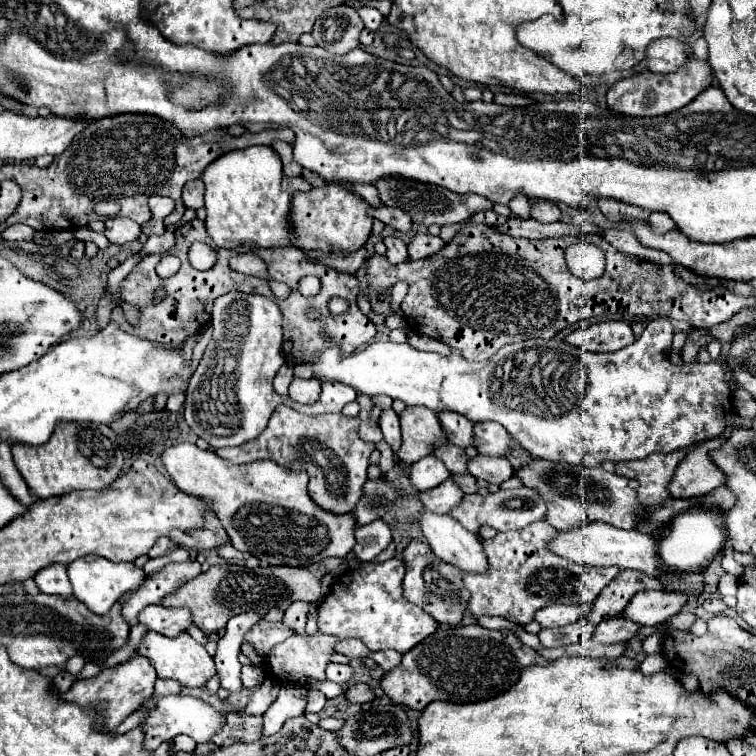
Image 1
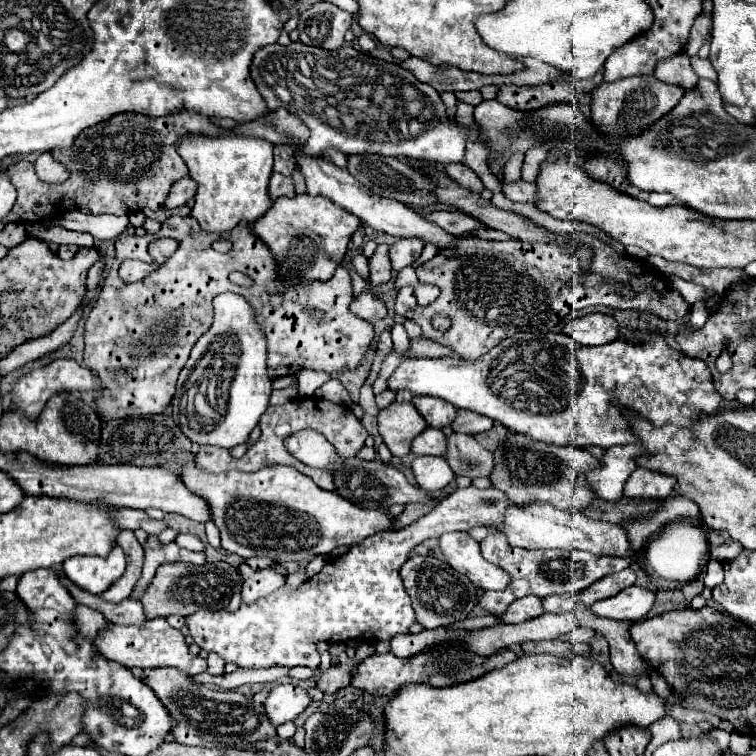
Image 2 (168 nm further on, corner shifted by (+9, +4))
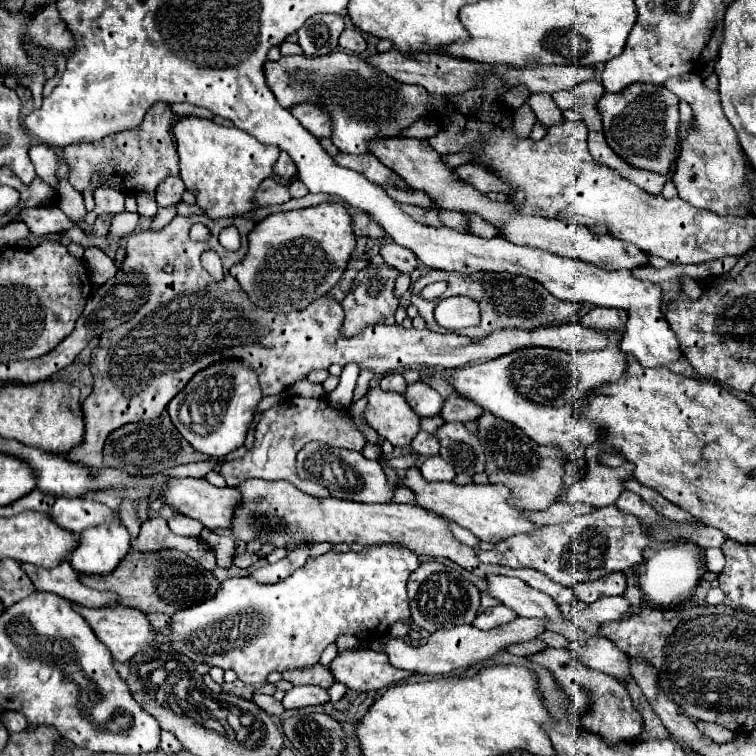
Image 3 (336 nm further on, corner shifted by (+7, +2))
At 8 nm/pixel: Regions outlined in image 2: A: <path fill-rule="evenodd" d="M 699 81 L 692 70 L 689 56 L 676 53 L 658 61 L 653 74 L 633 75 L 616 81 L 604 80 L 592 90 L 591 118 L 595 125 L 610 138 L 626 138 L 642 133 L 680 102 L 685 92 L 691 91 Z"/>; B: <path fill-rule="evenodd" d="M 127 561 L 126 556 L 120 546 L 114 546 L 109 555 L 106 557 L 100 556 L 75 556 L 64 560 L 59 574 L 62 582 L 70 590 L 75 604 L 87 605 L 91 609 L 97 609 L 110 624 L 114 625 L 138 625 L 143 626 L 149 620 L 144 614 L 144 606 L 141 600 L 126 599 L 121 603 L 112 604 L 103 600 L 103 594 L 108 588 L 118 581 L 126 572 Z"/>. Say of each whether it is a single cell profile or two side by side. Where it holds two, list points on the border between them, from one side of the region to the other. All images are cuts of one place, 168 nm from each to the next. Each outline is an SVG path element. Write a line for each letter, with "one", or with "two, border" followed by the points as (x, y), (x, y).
A: two, border (652, 74), (667, 84), (681, 86), (685, 91)
B: two, border (60, 571), (77, 587), (102, 596)

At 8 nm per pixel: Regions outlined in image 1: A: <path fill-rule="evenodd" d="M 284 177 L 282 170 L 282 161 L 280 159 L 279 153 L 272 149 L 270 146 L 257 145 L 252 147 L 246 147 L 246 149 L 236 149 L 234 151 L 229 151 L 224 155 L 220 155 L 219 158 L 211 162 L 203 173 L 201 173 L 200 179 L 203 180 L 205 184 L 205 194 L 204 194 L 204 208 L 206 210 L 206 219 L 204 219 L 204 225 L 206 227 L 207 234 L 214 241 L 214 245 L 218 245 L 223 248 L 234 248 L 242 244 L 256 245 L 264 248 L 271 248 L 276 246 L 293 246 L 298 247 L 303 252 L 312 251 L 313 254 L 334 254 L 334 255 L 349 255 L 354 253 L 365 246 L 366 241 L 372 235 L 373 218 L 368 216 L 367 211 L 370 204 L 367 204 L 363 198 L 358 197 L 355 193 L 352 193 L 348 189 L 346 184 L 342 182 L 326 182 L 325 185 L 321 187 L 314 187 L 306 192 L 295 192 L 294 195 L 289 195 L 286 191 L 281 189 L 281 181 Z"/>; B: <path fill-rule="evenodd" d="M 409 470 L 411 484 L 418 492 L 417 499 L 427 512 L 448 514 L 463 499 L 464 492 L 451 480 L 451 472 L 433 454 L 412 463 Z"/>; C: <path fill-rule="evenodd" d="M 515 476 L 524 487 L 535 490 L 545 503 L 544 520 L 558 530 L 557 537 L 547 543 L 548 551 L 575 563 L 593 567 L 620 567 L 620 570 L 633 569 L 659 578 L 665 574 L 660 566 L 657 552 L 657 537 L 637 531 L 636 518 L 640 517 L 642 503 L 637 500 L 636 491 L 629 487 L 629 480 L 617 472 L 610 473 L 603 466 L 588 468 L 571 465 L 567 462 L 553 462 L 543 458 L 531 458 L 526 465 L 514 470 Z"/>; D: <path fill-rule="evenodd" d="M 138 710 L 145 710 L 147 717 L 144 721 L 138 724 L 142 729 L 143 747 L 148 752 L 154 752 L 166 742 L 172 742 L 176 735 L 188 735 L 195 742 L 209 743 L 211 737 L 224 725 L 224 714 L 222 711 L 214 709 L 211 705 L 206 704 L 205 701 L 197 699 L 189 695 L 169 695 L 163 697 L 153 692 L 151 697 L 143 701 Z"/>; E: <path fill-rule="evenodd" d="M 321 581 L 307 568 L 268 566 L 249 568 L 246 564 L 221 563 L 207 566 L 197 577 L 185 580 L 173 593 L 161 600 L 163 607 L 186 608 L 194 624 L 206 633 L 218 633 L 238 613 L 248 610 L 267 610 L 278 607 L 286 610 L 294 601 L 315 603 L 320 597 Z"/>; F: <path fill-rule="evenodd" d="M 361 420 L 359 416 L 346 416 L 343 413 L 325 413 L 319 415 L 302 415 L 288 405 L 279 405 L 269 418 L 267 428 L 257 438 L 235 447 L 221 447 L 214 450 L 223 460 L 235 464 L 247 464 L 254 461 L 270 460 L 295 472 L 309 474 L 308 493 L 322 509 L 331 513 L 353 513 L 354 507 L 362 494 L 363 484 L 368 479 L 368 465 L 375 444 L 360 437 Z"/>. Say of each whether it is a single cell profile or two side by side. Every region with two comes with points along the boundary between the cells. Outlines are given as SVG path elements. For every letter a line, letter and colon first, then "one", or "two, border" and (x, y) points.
A: two, border (292, 196), (289, 200), (288, 210), (291, 244)
B: two, border (450, 479), (432, 488), (418, 492)
C: two, border (633, 528), (621, 528), (604, 520), (595, 520), (583, 521), (571, 528), (558, 531)
D: one
E: one
F: one

